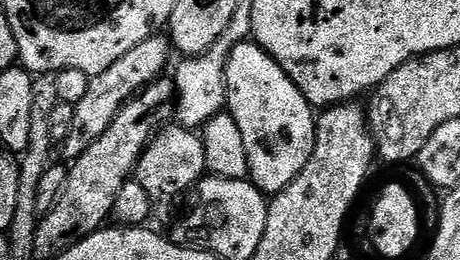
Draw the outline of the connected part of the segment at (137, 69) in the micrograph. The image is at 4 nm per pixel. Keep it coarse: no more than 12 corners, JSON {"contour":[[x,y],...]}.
{"contour":[[150,36],[91,76],[62,144],[82,156],[129,99],[163,76],[169,40]]}

